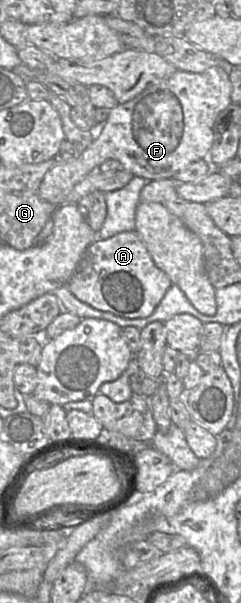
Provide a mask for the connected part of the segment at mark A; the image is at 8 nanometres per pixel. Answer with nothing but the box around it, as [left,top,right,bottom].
[67,230,171,319]

